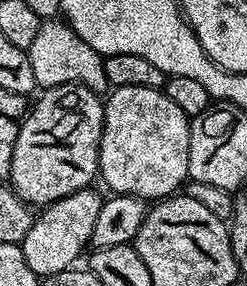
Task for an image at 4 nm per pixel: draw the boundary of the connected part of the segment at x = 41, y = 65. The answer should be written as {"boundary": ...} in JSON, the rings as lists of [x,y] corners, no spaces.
{"boundary":[[[49,18],[42,23],[39,34],[35,34],[35,42],[27,49],[31,71],[35,73],[37,88],[44,90],[63,86],[64,84],[81,84],[98,94],[104,93],[110,87],[109,79],[105,73],[104,59],[64,19]]]}

